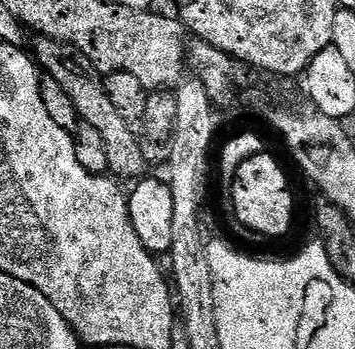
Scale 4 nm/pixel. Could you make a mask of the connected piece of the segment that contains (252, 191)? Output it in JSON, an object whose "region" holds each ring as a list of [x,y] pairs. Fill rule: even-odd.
{"region":[[[269,152],[251,156],[235,172],[231,201],[231,210],[238,220],[251,232],[262,233],[268,240],[283,237],[293,226],[293,190],[289,187],[289,178],[285,175],[284,168],[269,155]]]}

